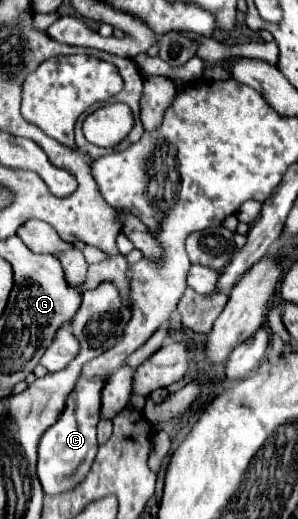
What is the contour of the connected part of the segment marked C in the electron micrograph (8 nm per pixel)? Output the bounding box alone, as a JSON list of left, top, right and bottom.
[37,378,105,496]

